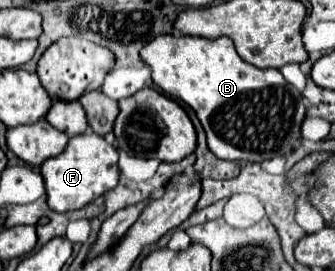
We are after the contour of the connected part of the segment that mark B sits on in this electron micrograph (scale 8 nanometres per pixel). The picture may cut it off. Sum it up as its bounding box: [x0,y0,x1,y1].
[141,35,305,163]

